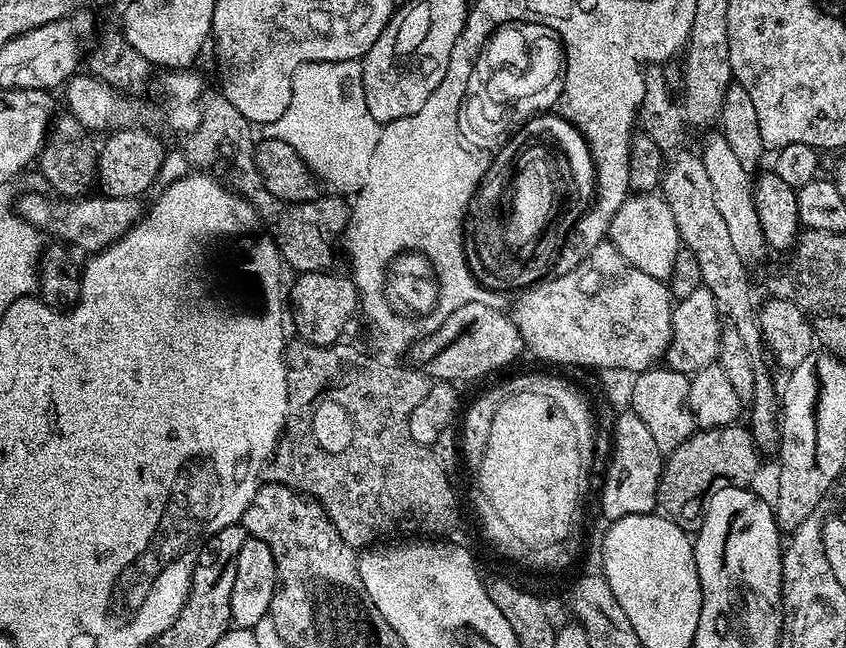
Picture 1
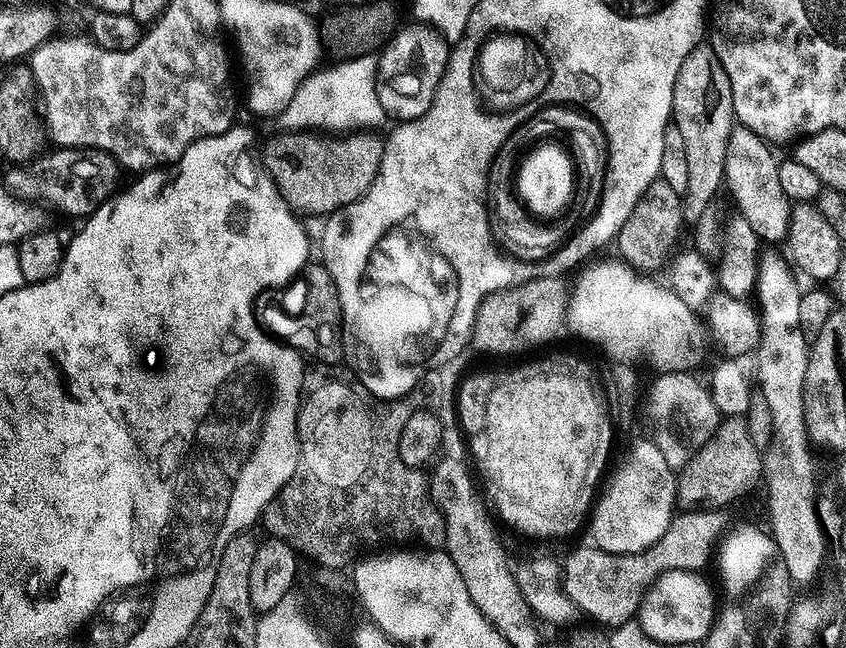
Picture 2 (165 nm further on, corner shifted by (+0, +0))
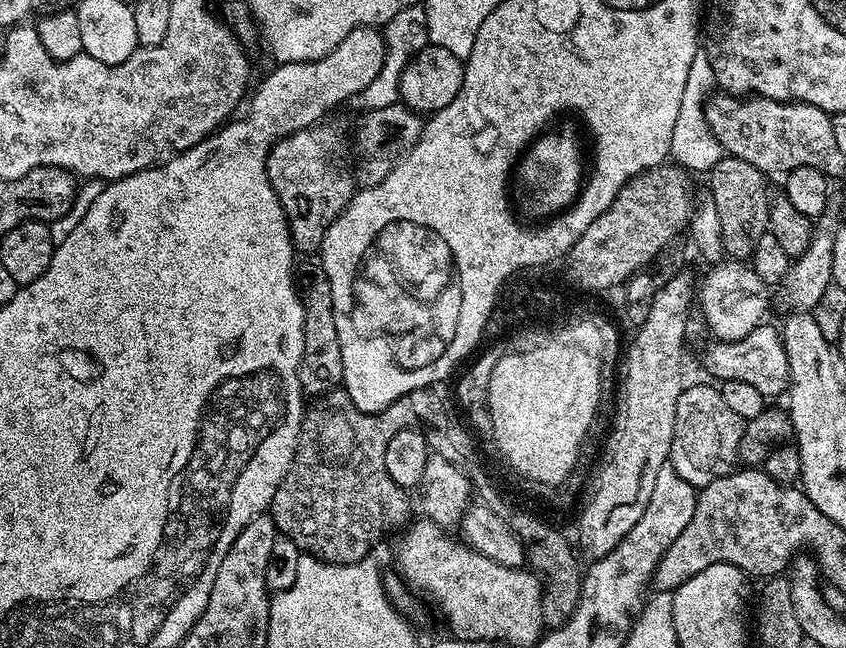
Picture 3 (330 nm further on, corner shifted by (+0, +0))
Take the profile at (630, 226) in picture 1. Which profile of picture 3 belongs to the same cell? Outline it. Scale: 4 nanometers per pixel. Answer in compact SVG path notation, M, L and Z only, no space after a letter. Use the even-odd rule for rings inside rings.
M728 258L721 264L711 265L707 271L704 285L698 288L698 302L700 298L700 310L716 340L741 340L758 325L765 323L769 289L752 267Z

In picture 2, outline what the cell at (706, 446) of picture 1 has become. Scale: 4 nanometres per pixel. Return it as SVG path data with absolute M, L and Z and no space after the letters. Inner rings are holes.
M742 416L721 419L706 446L690 458L687 466L679 469L676 482L676 502L685 512L720 510L723 504L732 504L761 487L764 475L762 450L750 439L748 421Z

